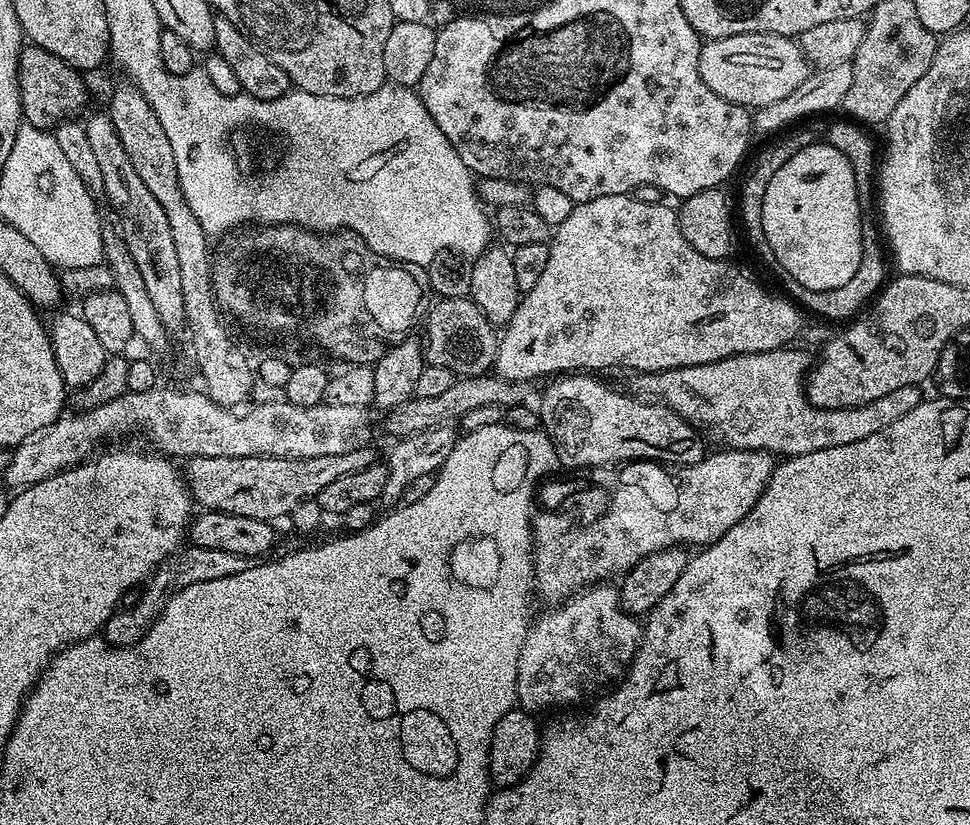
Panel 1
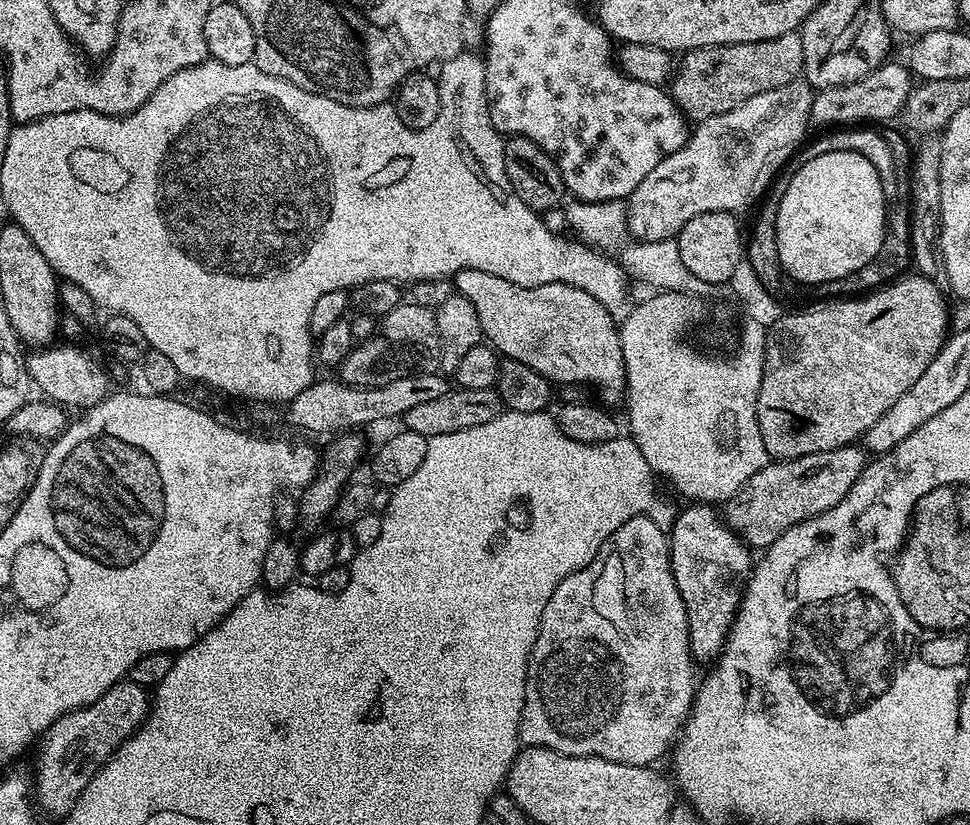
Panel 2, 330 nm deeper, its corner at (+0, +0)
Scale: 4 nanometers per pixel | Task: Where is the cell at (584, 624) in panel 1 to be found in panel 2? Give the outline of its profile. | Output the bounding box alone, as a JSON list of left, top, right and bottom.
[520,516,698,768]

